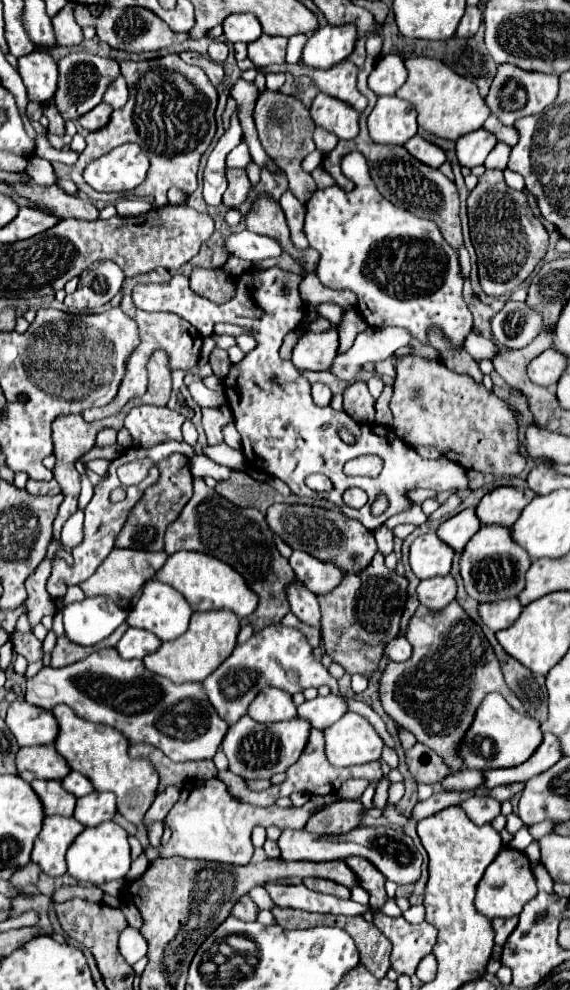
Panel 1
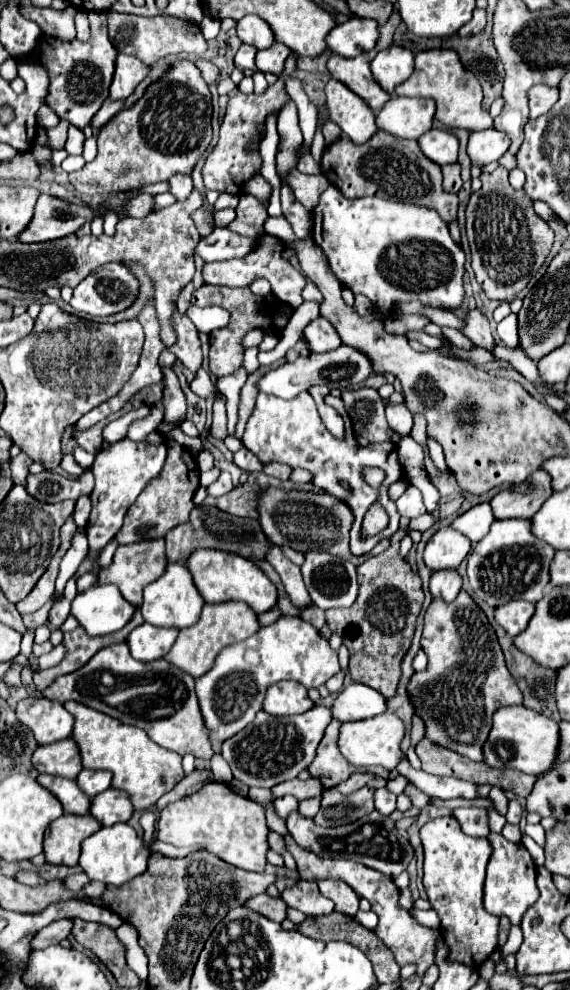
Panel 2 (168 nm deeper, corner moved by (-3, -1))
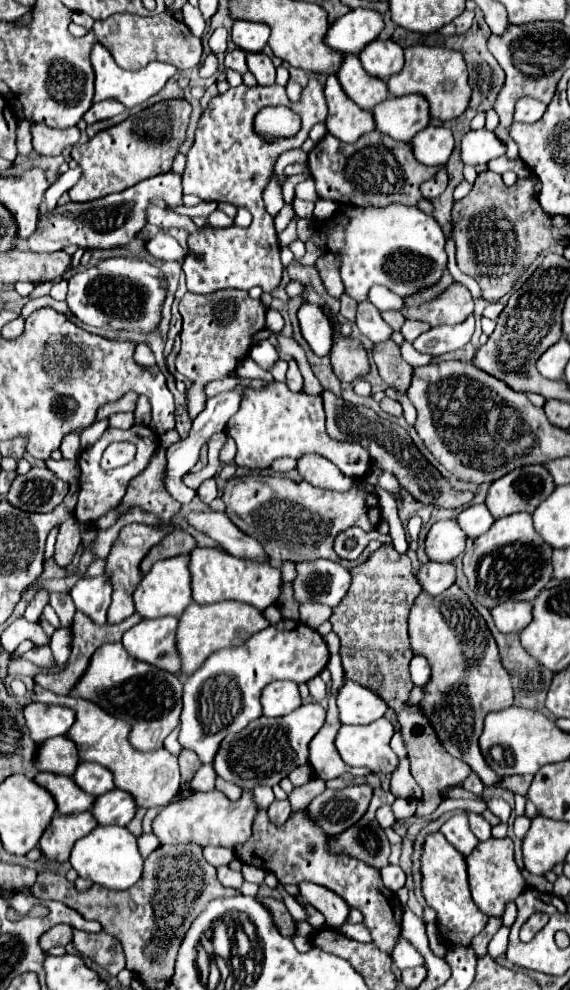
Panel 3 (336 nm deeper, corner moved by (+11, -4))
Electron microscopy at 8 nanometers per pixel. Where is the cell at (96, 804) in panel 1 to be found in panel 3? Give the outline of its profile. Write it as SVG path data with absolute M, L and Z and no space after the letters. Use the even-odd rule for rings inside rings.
M110 790L94 800L94 808L90 812L102 826L106 824L126 826L136 812L136 804L128 792Z

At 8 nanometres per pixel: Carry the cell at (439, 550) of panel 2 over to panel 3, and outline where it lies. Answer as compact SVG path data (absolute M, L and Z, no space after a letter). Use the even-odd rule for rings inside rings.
M454 520L436 522L426 536L426 556L432 562L452 562L464 552L466 534Z

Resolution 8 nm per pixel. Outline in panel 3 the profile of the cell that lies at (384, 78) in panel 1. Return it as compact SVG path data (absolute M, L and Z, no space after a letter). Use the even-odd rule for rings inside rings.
M374 40L360 54L362 66L374 78L388 80L404 66L404 50L394 40Z

